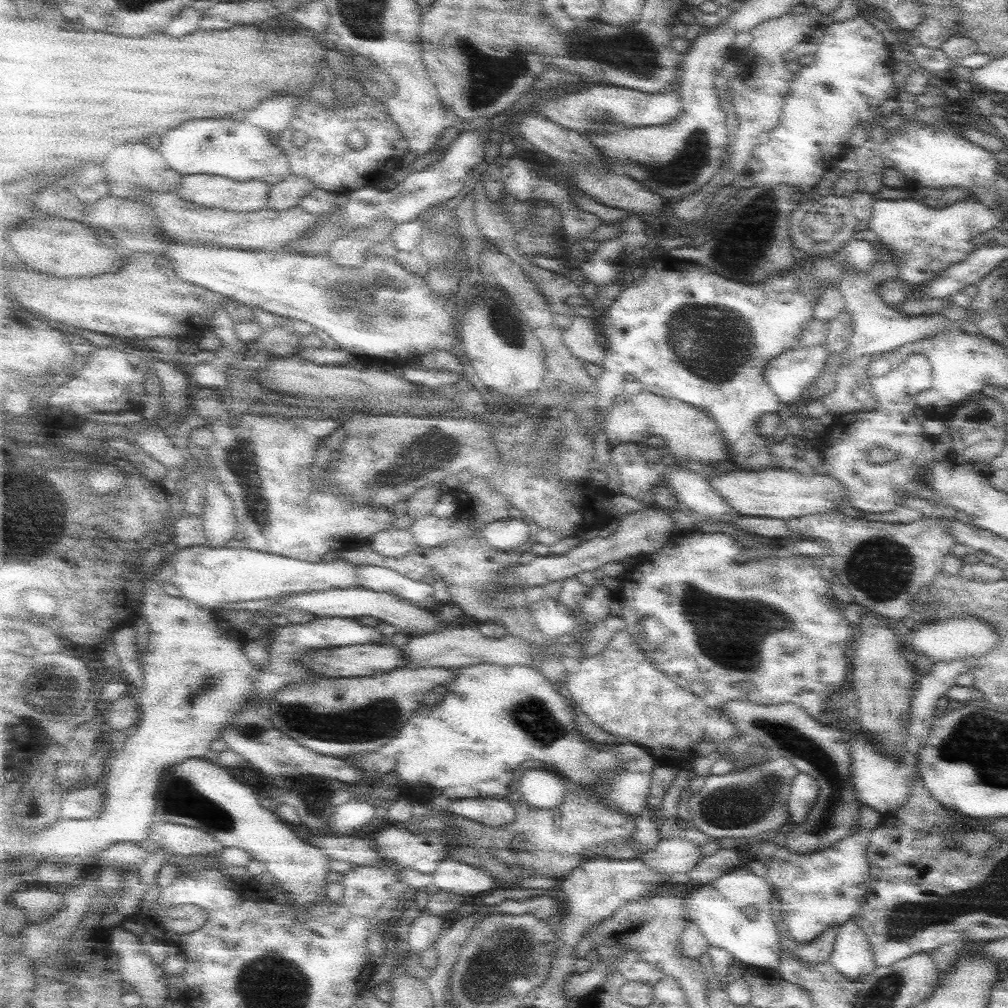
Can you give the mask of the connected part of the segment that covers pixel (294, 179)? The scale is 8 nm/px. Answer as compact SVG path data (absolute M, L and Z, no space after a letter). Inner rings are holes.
M290 174L282 182L271 186L267 208L272 208L274 212L288 210L300 204L304 196L310 194L315 188L314 182L308 178Z

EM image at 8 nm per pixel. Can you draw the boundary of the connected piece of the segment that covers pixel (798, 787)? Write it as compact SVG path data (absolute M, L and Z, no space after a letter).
M800 772L792 781L792 790L788 798L791 825L801 825L806 820L806 815L816 803L819 793L818 782L813 776Z

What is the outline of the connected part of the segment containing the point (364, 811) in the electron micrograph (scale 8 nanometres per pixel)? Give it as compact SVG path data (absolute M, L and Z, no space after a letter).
M366 800L360 802L346 802L338 806L334 814L333 822L330 823L330 831L338 835L354 835L363 827L369 826L369 823L375 818L376 807Z

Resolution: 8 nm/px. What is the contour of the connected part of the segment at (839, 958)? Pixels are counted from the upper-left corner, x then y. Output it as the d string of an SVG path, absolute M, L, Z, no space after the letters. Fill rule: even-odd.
M854 920L840 925L831 963L838 972L859 984L859 981L876 969L874 949L866 933Z

